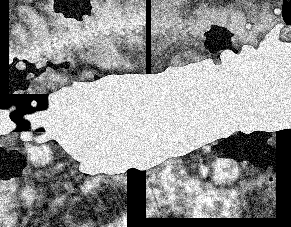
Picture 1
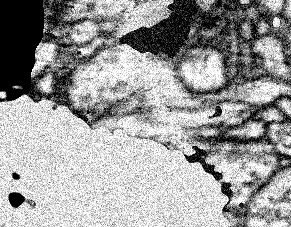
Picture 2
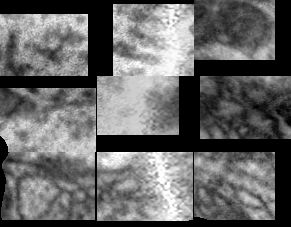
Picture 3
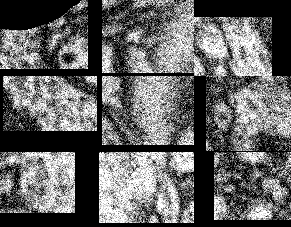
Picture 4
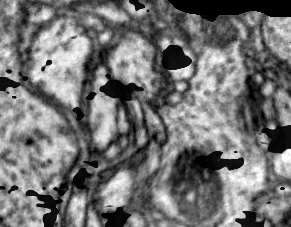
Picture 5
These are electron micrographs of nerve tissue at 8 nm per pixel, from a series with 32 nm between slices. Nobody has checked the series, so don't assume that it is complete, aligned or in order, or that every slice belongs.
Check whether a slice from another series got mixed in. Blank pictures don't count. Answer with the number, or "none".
3

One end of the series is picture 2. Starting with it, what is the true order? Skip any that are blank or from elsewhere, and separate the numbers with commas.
2, 4, 1, 5

